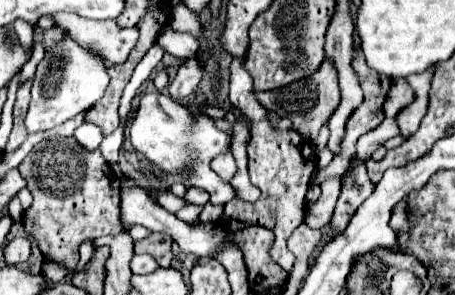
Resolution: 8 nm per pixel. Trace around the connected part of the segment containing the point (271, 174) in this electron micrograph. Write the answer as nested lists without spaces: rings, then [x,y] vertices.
[[[234,58],[232,66],[230,66],[230,102],[232,102],[232,106],[240,108],[252,122],[252,126],[250,126],[252,138],[248,142],[248,170],[250,170],[252,184],[260,188],[262,196],[254,204],[234,198],[230,204],[224,206],[220,224],[224,228],[228,228],[230,232],[238,232],[238,230],[242,230],[246,226],[254,226],[254,224],[272,230],[276,240],[270,250],[270,256],[290,276],[296,256],[286,248],[286,240],[290,238],[294,228],[298,228],[304,220],[304,196],[306,196],[308,184],[312,180],[312,174],[316,170],[314,148],[312,148],[312,142],[302,138],[296,130],[276,130],[274,126],[270,126],[270,122],[266,118],[266,110],[254,98],[252,78],[242,68],[242,62],[244,62],[244,58]]]

